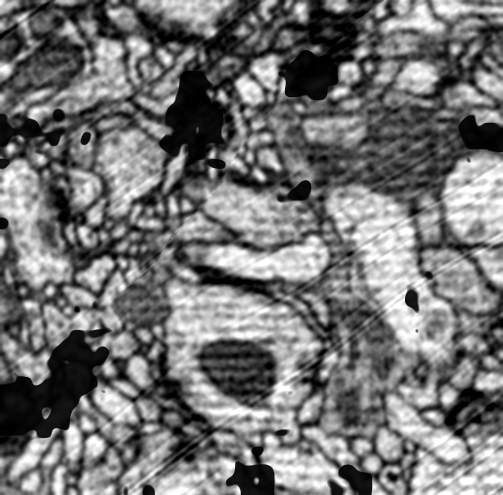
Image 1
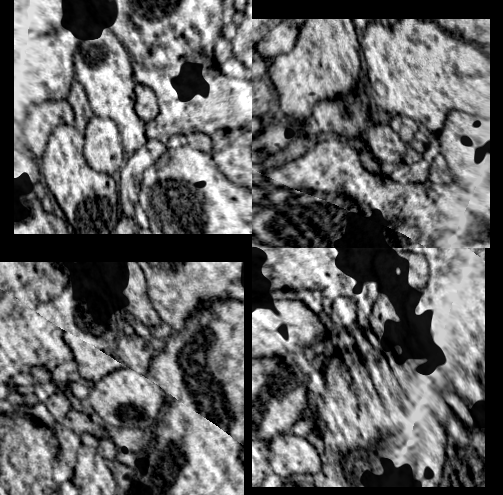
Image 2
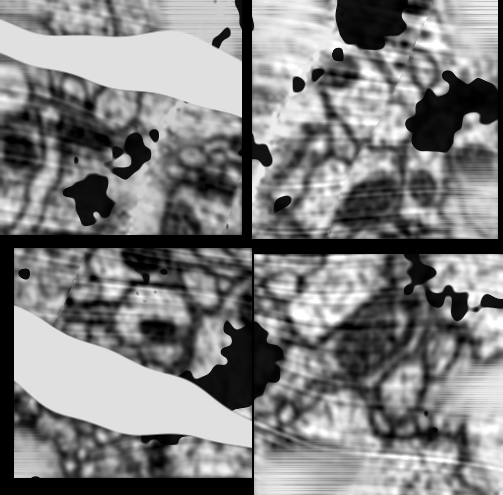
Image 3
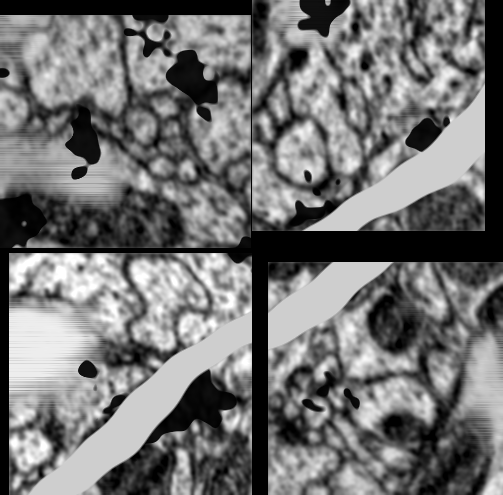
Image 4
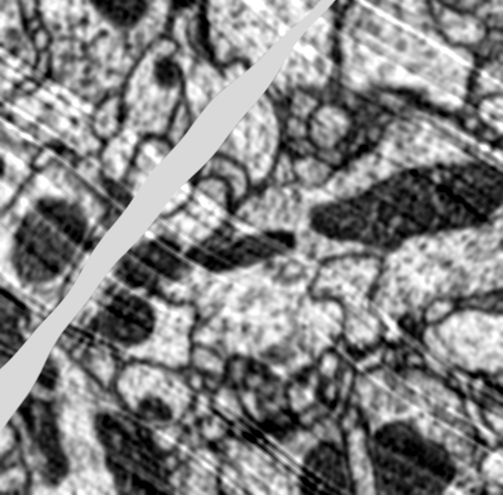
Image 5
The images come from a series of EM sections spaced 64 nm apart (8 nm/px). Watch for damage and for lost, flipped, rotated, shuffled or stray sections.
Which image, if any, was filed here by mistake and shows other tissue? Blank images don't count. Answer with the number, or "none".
1

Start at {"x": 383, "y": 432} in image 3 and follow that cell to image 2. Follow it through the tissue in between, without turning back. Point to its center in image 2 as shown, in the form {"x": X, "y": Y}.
{"x": 368, "y": 160}

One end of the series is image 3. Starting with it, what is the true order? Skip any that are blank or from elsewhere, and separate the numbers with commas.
3, 2, 5, 4

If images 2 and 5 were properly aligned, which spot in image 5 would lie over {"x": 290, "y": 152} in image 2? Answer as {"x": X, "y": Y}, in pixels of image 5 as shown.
{"x": 458, "y": 130}

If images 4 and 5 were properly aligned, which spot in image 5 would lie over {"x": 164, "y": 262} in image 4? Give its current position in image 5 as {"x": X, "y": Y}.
{"x": 344, "y": 261}

